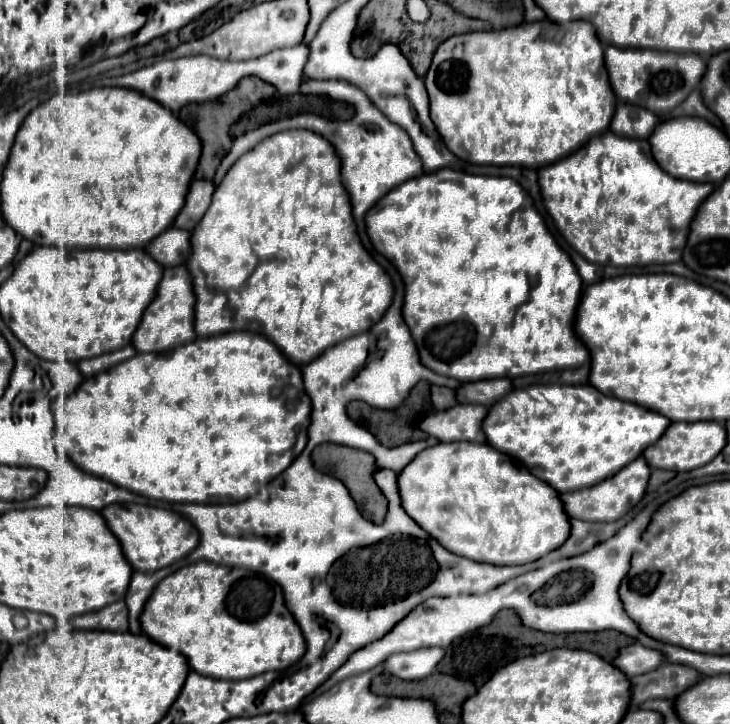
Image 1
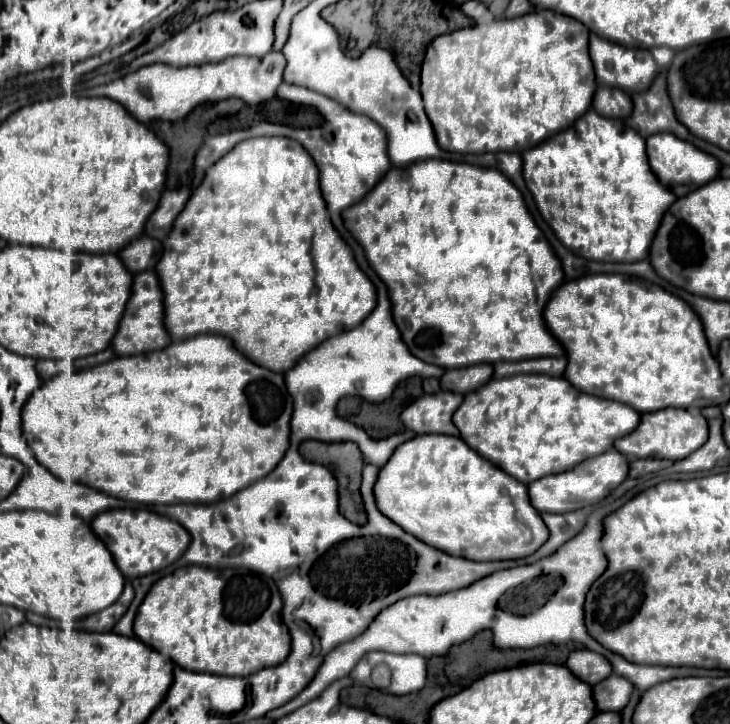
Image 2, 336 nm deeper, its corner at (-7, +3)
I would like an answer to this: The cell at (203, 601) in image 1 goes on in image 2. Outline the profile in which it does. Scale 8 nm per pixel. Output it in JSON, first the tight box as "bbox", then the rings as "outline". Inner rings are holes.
{"bbox":[134,566,290,676],"outline":[[[184,566],[156,580],[146,594],[134,618],[134,634],[166,654],[178,666],[192,672],[208,672],[222,676],[250,676],[262,668],[282,664],[290,652],[290,634],[280,616],[282,598],[274,580],[250,570],[214,570],[202,566]]]}

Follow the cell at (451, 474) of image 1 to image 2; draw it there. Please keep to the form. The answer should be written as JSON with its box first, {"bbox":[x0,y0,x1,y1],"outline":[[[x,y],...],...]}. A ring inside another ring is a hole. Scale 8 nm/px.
{"bbox":[374,434,546,560],"outline":[[[424,434],[400,444],[378,472],[374,498],[378,510],[402,530],[428,546],[434,546],[446,554],[458,554],[460,558],[516,560],[530,556],[534,550],[538,550],[538,546],[542,546],[542,542],[546,542],[546,524],[530,506],[526,486],[498,470],[494,464],[482,460],[480,454],[476,454],[458,436]]]}

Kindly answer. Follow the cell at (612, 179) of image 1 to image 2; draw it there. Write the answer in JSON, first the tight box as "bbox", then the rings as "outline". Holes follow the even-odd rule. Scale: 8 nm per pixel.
{"bbox":[522,110,676,262],"outline":[[[588,110],[570,128],[550,136],[542,146],[526,150],[522,154],[522,174],[542,218],[550,224],[556,238],[570,252],[598,262],[646,260],[650,234],[654,234],[654,226],[658,226],[658,218],[662,218],[666,206],[676,198],[654,178],[654,174],[650,174],[644,140],[638,138],[638,134],[634,134],[634,130],[630,130],[622,120],[602,118],[594,110]]]}

